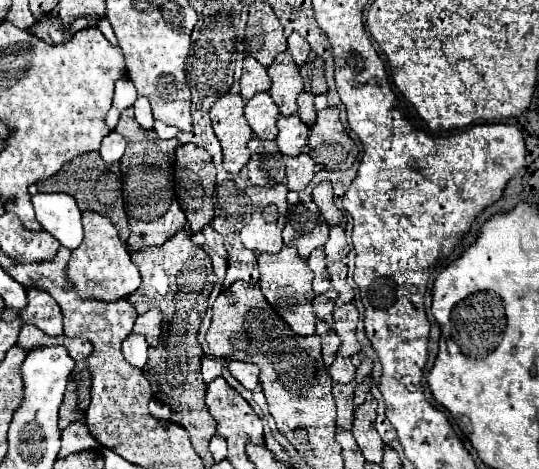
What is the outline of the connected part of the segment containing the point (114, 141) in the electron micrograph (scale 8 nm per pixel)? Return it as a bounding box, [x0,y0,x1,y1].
[100,132,126,164]

